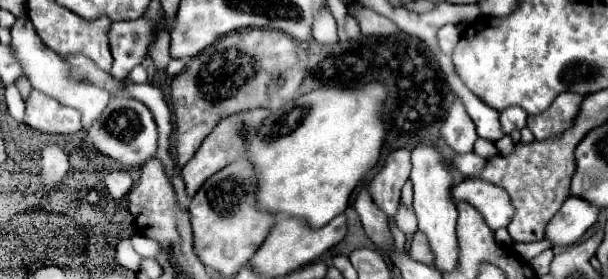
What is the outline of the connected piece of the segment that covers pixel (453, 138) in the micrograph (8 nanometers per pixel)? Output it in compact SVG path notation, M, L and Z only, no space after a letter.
M458 98L450 104L448 114L442 120L440 136L446 140L446 144L454 152L470 152L474 140L478 138L478 134L474 130L474 124L464 110L464 104Z

